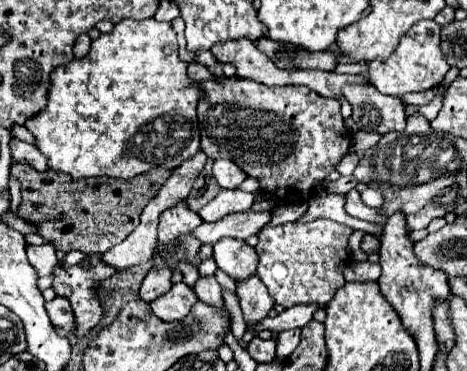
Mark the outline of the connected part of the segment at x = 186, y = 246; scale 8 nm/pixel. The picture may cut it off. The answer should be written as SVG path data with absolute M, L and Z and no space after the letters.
M181 200L177 206L167 208L167 212L159 216L159 220L161 220L157 228L159 244L165 244L169 248L169 252L165 252L163 258L167 262L189 260L193 264L199 264L197 250L201 242L191 236L191 230L203 224L203 220L197 212L193 212L187 206L187 200Z

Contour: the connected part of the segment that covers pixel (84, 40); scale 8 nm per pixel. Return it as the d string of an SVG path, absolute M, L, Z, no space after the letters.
M81 34L81 36L77 38L75 46L73 46L73 54L75 54L75 58L81 58L83 54L87 54L89 48L91 48L91 38L89 38L87 34Z

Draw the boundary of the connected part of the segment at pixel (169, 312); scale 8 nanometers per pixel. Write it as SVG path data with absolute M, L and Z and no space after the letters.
M179 282L165 296L153 300L151 310L161 320L175 322L175 320L183 320L191 312L191 308L195 306L197 300L199 298L197 298L193 286L187 286L185 282Z

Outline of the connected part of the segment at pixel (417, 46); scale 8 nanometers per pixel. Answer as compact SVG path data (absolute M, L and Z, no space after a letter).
M421 20L419 24L415 24L415 28L411 28L403 36L397 50L385 62L373 60L369 64L369 82L381 94L389 94L389 96L423 92L423 90L437 86L449 70L449 64L447 64L447 60L439 48L439 36L441 36L439 30L441 30L441 26L435 20Z

